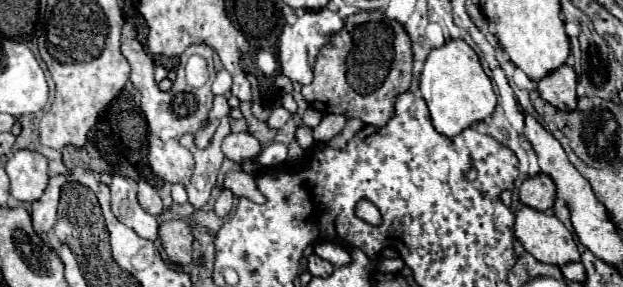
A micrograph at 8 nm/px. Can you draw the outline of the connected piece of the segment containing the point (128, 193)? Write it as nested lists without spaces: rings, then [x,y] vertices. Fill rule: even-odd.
[[[114,175],[110,189],[112,189],[112,213],[116,215],[116,219],[128,225],[130,229],[134,229],[140,237],[148,241],[156,241],[158,221],[138,205],[134,183],[126,177]]]

